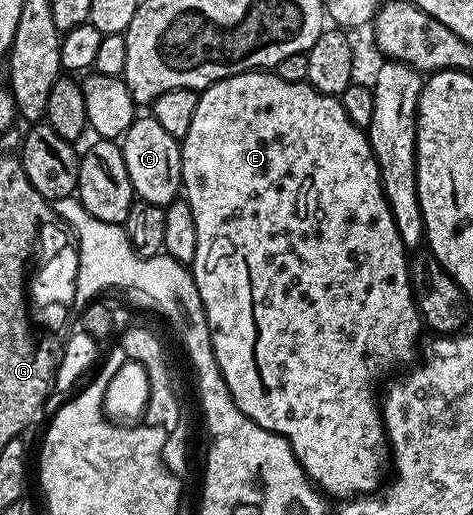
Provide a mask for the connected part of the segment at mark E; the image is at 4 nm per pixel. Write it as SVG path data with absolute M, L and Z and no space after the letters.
M273 71L237 73L200 90L195 115L191 118L191 131L187 131L181 141L181 188L183 199L191 207L191 215L195 215L197 242L191 272L195 287L199 287L199 299L203 299L215 359L233 402L256 425L289 440L301 470L322 494L345 498L372 494L382 484L381 476L385 469L387 473L391 461L377 384L384 373L391 372L396 365L408 366L418 356L417 340L423 334L423 322L409 282L411 257L403 239L399 239L366 130L351 123L334 94L320 93L314 85L304 81L287 83Z

